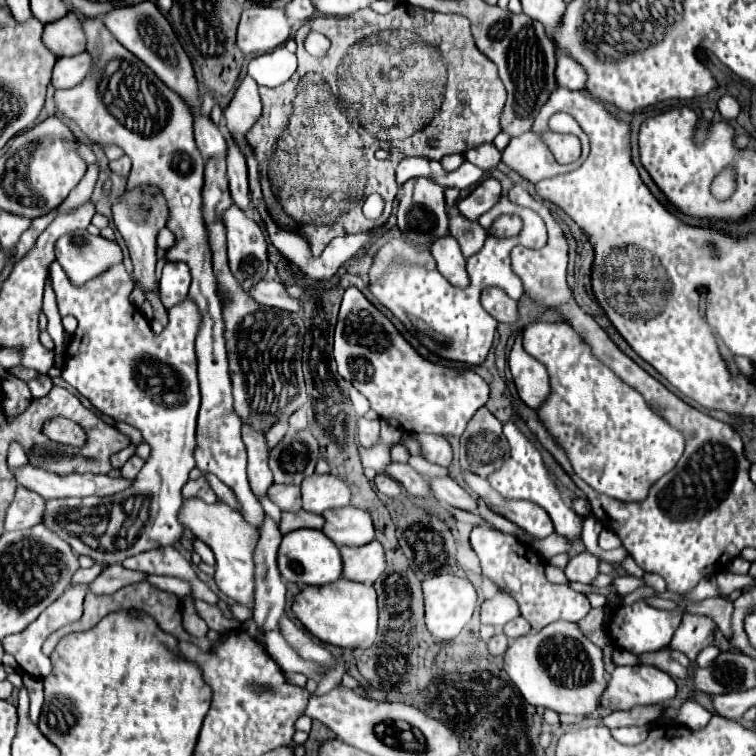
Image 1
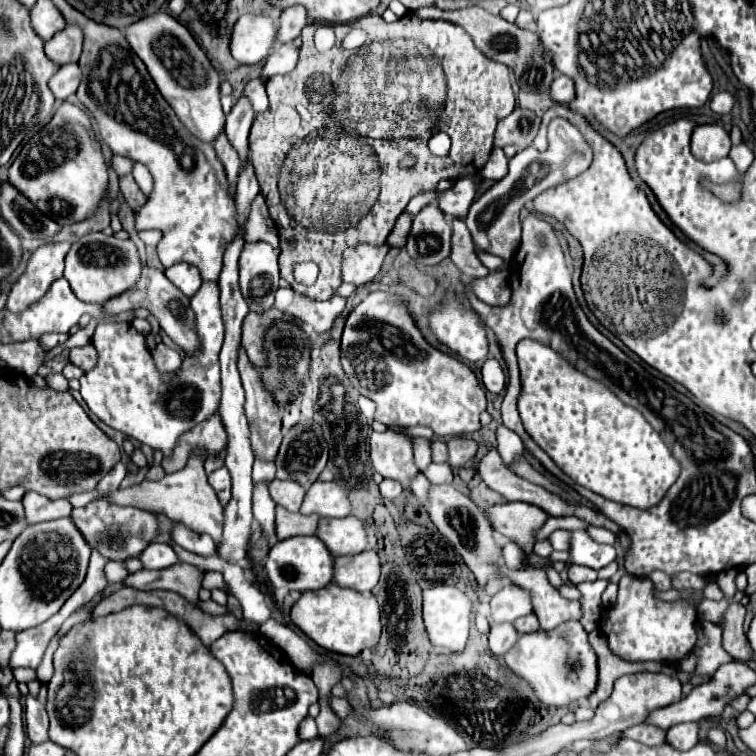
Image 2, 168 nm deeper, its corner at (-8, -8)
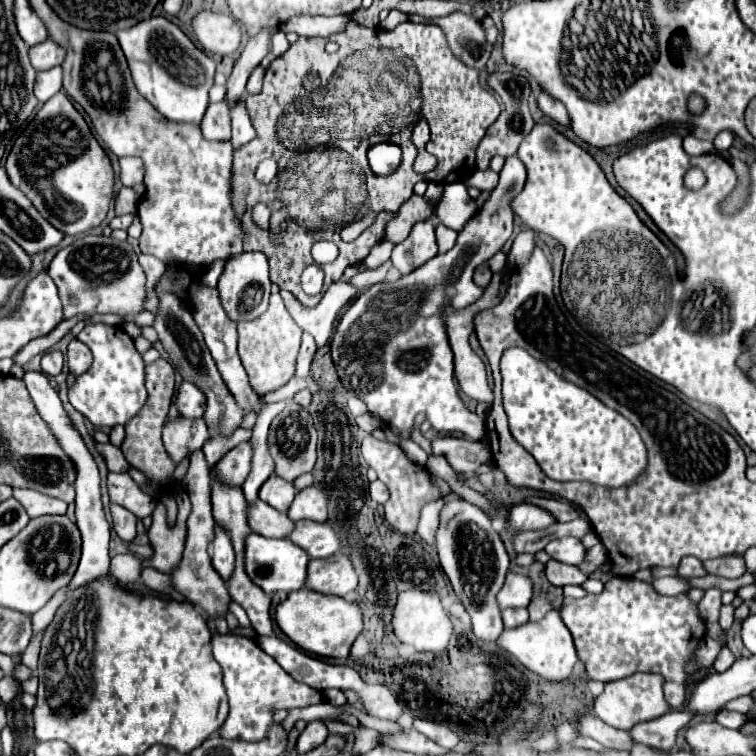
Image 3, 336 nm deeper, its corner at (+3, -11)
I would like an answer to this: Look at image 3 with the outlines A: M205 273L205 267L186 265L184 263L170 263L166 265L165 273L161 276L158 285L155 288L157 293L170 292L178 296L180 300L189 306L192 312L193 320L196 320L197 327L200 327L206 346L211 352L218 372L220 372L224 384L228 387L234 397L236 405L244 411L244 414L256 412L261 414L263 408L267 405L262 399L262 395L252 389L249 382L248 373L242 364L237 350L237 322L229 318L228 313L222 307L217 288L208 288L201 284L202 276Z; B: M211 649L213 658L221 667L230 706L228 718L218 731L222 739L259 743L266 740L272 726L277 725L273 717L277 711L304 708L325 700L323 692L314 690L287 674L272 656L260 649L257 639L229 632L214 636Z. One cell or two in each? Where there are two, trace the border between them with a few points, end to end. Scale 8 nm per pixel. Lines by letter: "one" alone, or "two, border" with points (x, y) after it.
A: one
B: one

